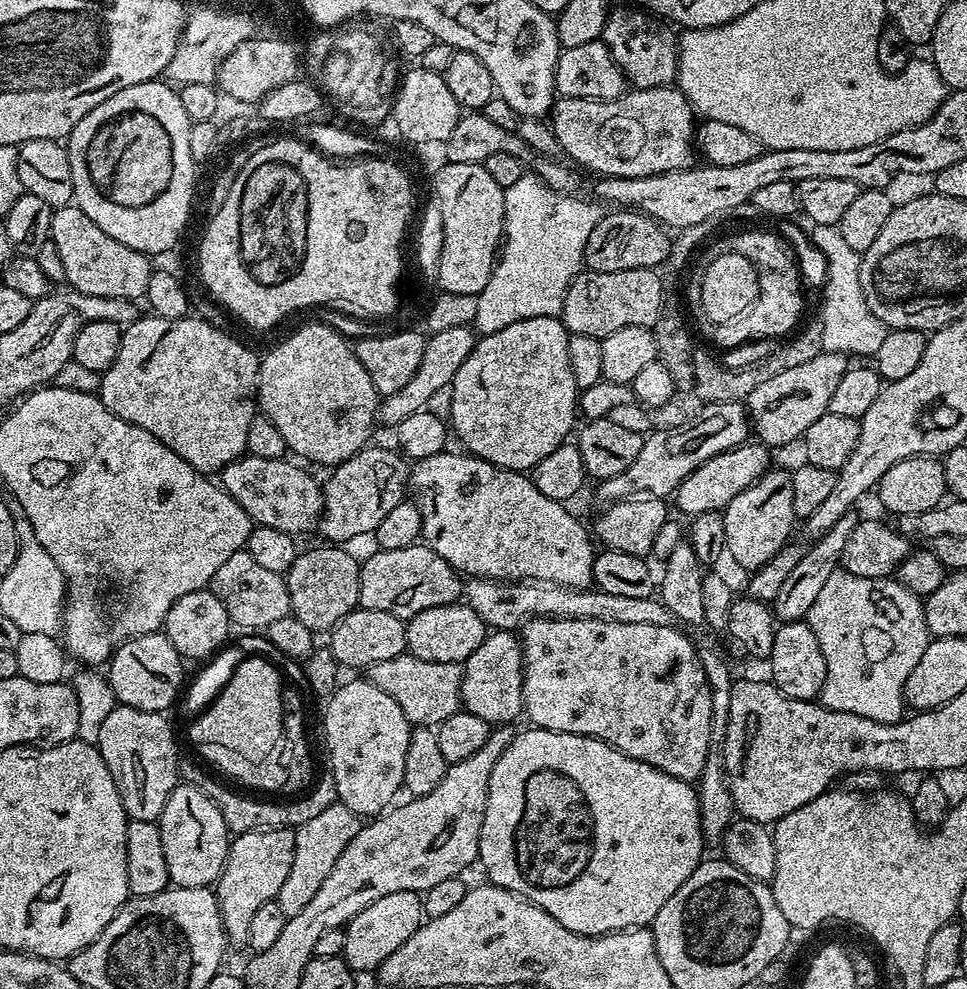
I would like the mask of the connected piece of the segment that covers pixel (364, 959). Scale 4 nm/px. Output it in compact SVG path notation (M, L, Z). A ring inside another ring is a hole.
M398 890L398 894L386 894L366 910L362 910L352 920L349 920L343 929L344 950L342 958L352 967L353 973L360 972L375 973L414 934L420 929L421 924L425 923L424 902L421 893L411 892L410 890Z

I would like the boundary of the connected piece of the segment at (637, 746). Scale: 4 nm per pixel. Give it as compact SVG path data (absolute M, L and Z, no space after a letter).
M535 616L519 629L518 635L524 646L524 710L523 715L532 719L537 728L593 736L610 746L614 746L622 754L634 758L638 762L646 762L666 774L679 780L699 781L702 770L706 766L708 749L712 742L712 703L710 690L706 682L704 668L700 665L697 645L692 645L676 626L630 626L626 622L602 622L590 618L550 618Z

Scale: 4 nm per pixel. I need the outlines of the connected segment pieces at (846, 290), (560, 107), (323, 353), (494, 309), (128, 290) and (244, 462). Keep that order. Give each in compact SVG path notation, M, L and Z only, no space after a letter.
M812 224L812 244L824 255L824 268L828 273L824 276L824 297L820 300L820 316L818 322L822 326L822 346L826 352L841 352L842 355L855 358L855 356L875 357L878 346L886 342L889 328L885 326L874 314L870 314L870 306L866 306L862 294L862 278L860 277L861 253L856 252L842 239L842 230L834 224Z
M669 86L666 88L637 88L635 90L625 91L624 95L619 96L617 100L587 100L586 98L563 98L557 99L553 103L550 113L550 127L559 144L559 151L568 155L567 159L573 165L581 169L589 168L592 172L600 172L601 177L617 176L618 178L646 178L654 174L666 174L667 172L677 172L683 168L693 167L694 160L694 137L696 134L697 117L692 111L690 102L680 93L679 87Z
M324 324L298 329L262 356L258 408L278 426L293 457L327 466L341 464L365 447L372 423L375 425L378 420L374 382L370 382L370 374L358 362L355 347Z
M525 172L522 178L518 178L517 182L506 189L504 189L503 196L503 216L504 216L504 239L502 247L497 259L497 264L492 269L490 282L483 287L479 296L475 297L474 304L476 304L476 324L474 328L480 336L489 336L498 330L502 330L506 326L510 326L514 322L522 322L526 318L538 318L539 316L554 316L559 317L562 310L562 302L565 298L565 292L569 288L570 282L582 270L583 258L585 250L585 239L590 236L590 231L594 230L594 226L603 216L603 207L594 200L584 200L582 196L573 193L564 193L554 191L552 187L545 184L544 181L534 172Z
M75 203L53 211L50 238L54 246L58 246L66 270L66 284L71 291L94 294L97 298L126 298L133 302L146 297L146 286L154 271L153 261L145 253L118 242L118 238L110 238L110 234L90 222Z
M243 455L230 462L219 473L219 483L246 510L246 514L256 524L274 526L286 534L299 537L300 532L308 532L320 523L320 512L324 509L324 493L321 481L315 480L299 463L291 459L271 460Z

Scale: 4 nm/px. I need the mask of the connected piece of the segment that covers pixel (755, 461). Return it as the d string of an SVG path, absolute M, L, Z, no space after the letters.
M745 442L736 448L726 450L722 454L714 454L698 470L694 470L676 487L674 501L685 512L688 518L707 512L720 512L731 500L738 498L746 486L752 486L758 478L762 478L770 471L768 464L772 460L773 453L768 445L759 442Z

